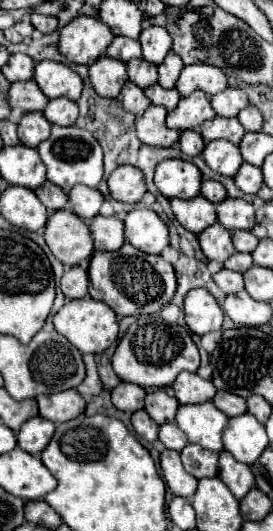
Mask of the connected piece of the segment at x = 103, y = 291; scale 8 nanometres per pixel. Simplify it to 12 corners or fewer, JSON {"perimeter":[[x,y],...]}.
{"perimeter":[[130,244],[90,258],[90,296],[118,316],[154,314],[172,264]]}

